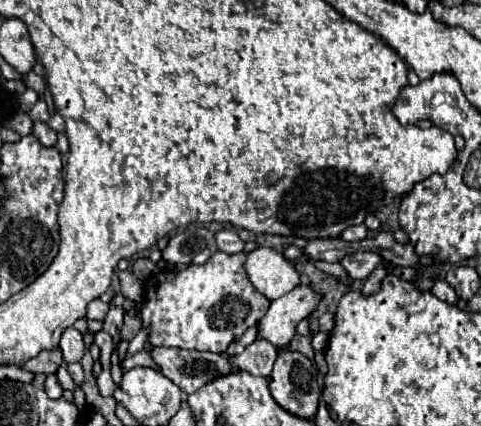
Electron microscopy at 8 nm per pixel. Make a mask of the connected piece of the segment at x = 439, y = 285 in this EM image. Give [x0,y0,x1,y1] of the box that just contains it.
[431,281,457,305]

